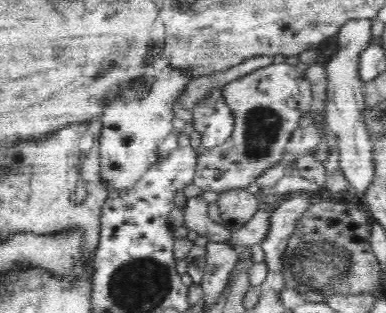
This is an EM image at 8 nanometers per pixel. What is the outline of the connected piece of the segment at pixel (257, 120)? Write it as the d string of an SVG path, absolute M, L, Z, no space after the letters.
M283 60L229 82L224 92L233 110L235 132L224 147L207 150L198 159L193 184L203 192L247 188L265 169L279 163L291 136L307 123L306 115L313 111L312 93L304 72Z

